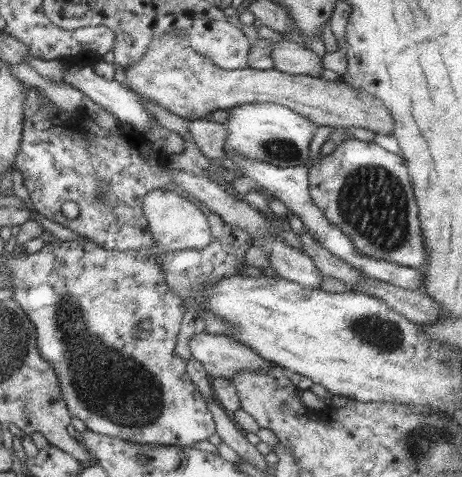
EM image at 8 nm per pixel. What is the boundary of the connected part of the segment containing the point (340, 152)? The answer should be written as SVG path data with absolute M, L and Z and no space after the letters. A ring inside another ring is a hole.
M345 139L308 170L308 192L327 221L343 231L359 253L415 269L427 263L406 161L373 141Z

